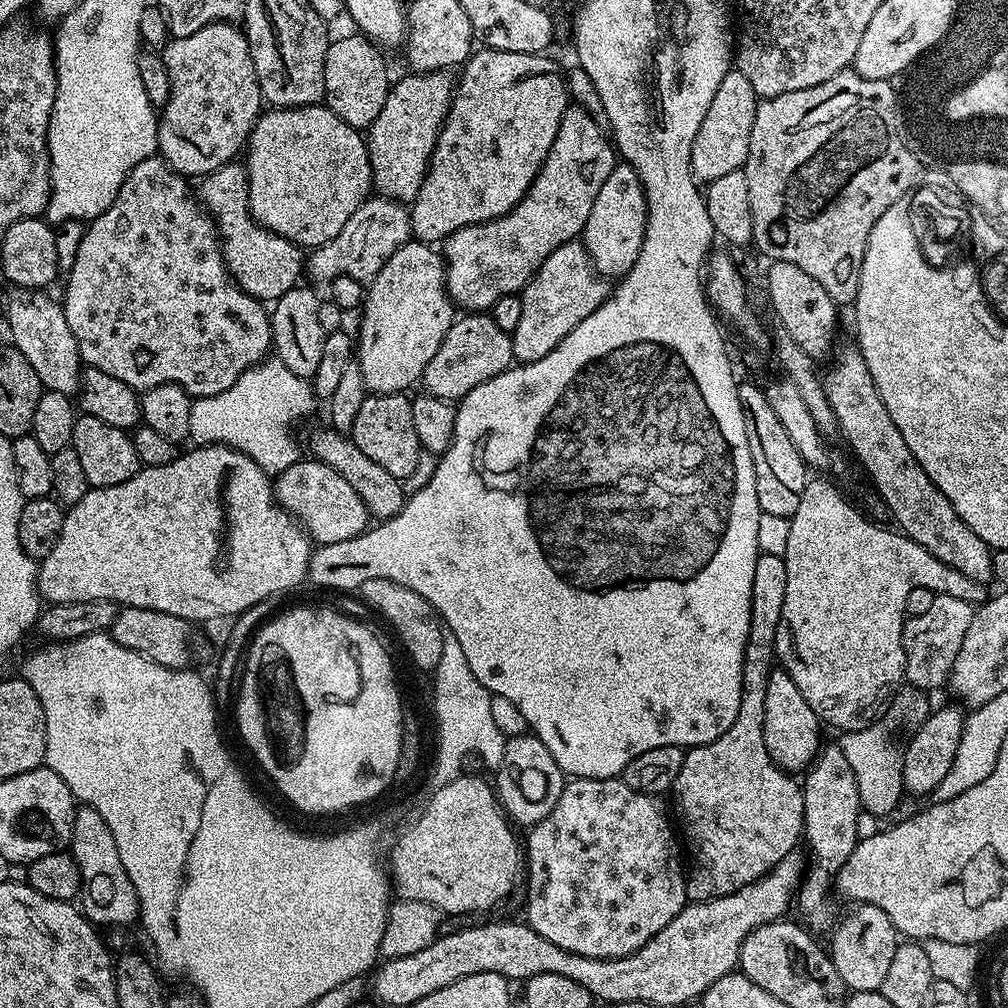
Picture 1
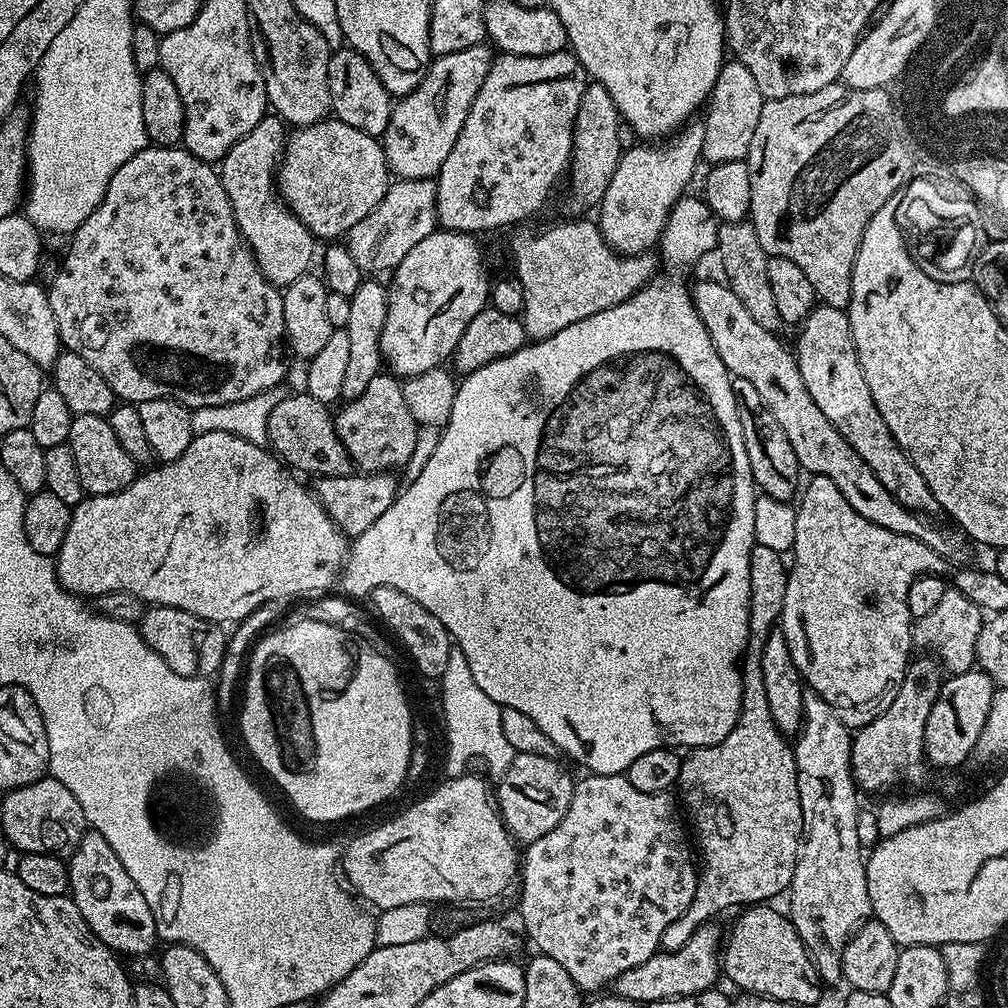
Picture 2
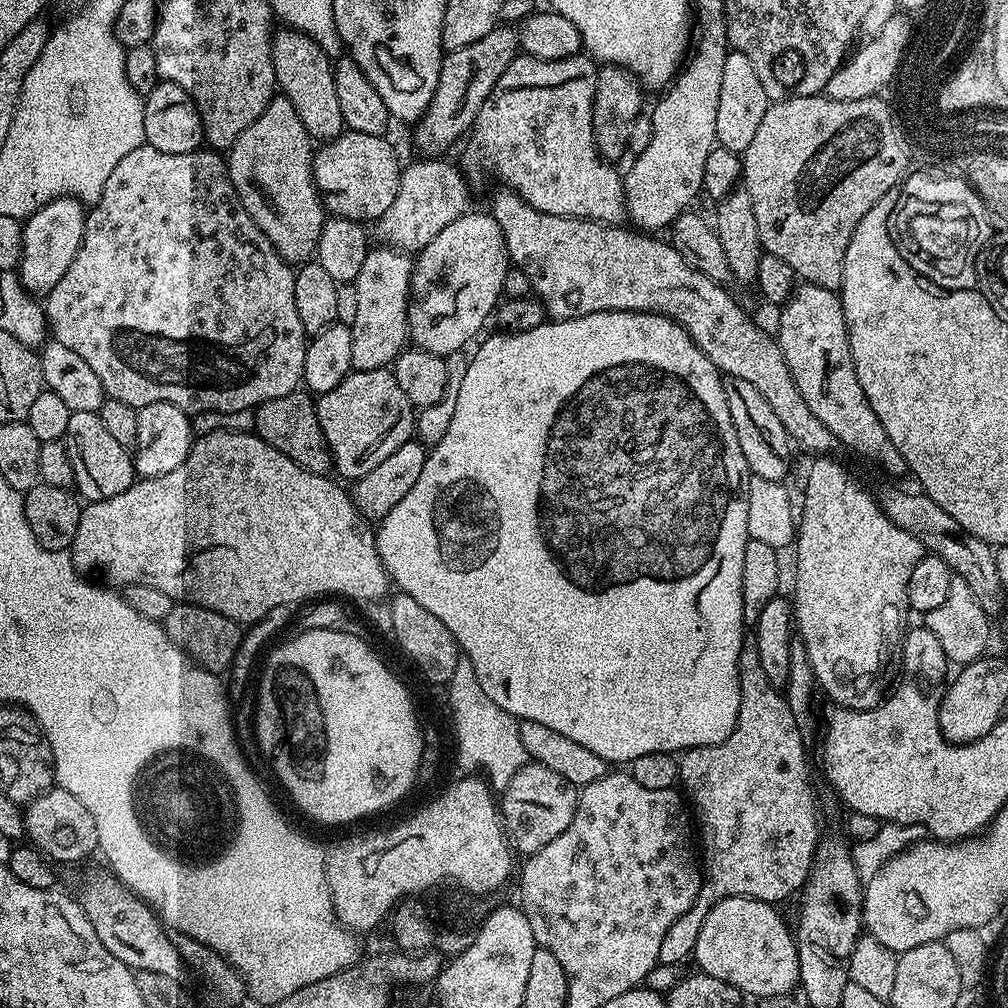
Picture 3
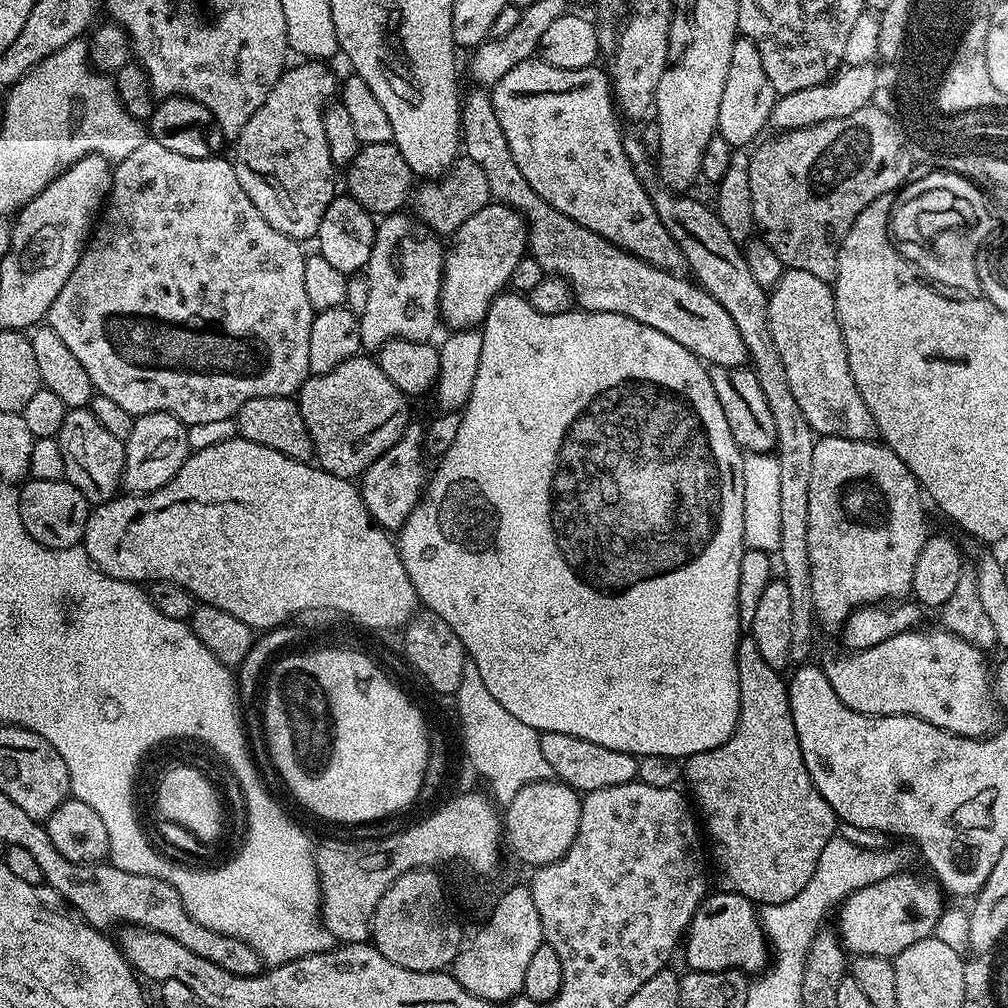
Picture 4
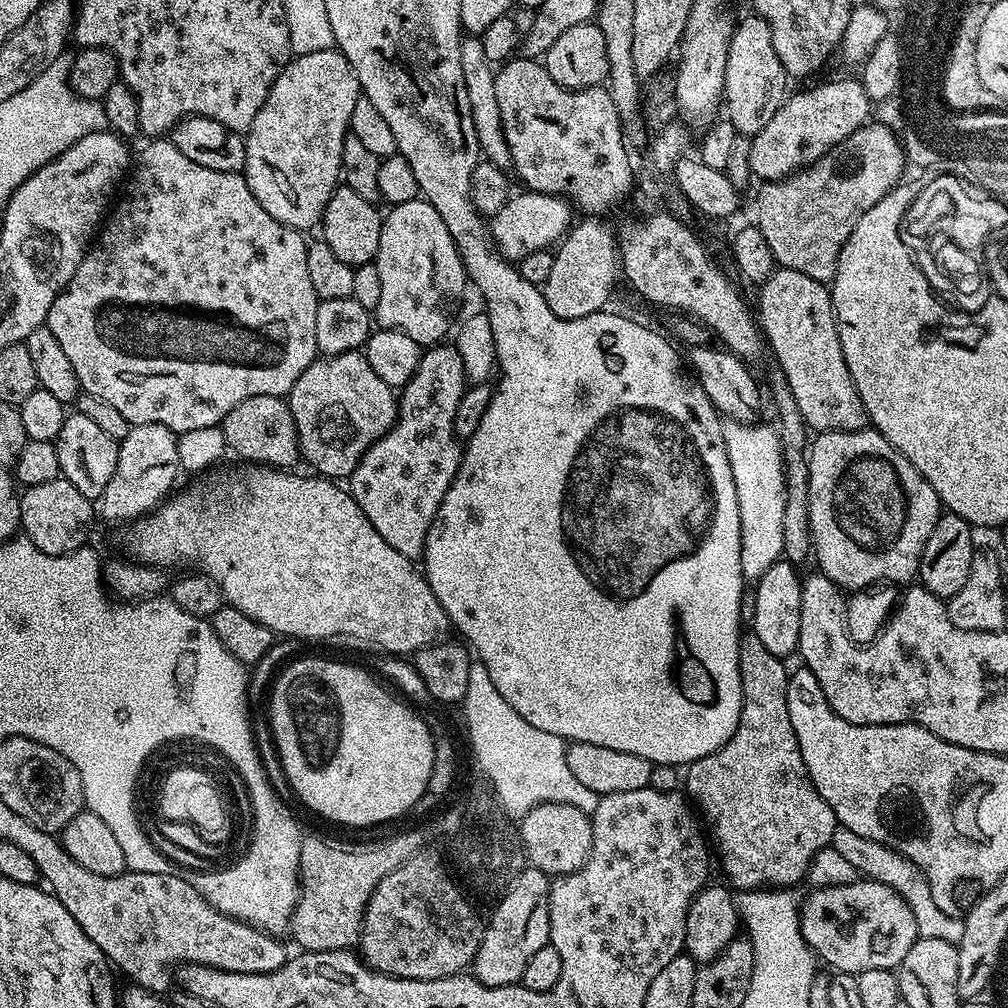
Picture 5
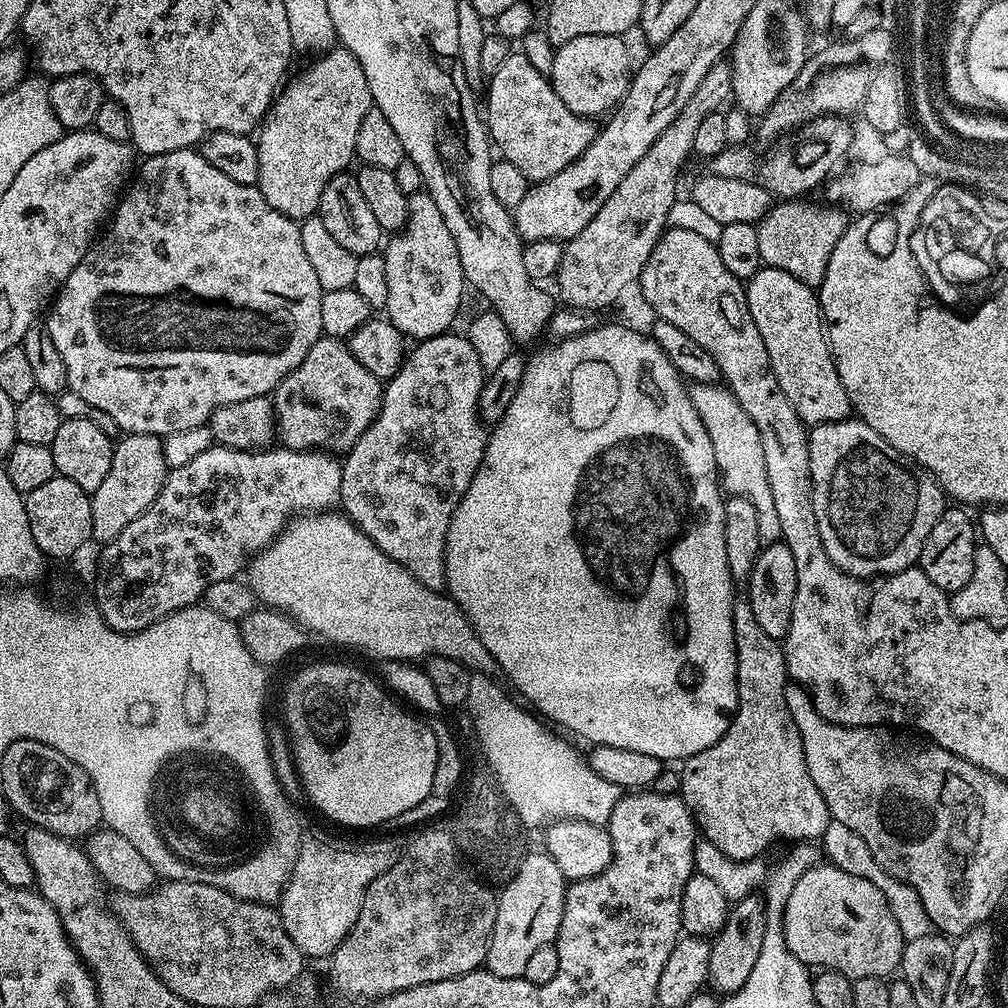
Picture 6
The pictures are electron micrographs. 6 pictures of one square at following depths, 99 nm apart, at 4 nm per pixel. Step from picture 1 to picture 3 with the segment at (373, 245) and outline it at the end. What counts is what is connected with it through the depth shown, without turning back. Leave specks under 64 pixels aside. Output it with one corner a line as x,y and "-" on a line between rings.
420,158
417,164
403,169
400,174
400,189
386,214
375,221
374,228
380,231
385,245
398,248
409,254
419,253
425,248
450,222
469,211
468,184
464,176
452,164
447,164
444,158

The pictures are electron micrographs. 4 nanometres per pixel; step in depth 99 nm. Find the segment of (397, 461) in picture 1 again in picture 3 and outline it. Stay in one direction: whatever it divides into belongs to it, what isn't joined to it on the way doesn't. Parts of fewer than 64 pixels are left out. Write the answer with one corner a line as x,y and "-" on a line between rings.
388,368
349,372
334,390
321,392
315,397
318,426
322,426
324,440
328,443
328,455
333,469
336,468
348,482
361,480
374,466
390,458
398,446
413,439
416,412
410,398
402,394
395,371

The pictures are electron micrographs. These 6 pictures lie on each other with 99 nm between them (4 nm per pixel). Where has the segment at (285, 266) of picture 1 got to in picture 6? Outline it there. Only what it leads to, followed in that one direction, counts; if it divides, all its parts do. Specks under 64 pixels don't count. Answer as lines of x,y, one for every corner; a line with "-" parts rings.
337,46
325,51
319,58
321,58
321,60
314,61
301,76
294,77
292,81
289,79
287,83
283,85
282,91
273,99
272,107
269,108
267,116
264,117
262,123
259,125
258,133
260,132
260,136
257,135
255,137
256,149
258,150
258,178
256,179
256,184
261,194
266,198
266,202
270,202
270,206
274,206
274,210
286,214
291,220
297,222
307,220
308,217
315,216
319,213
322,190
328,185
330,178
343,173
345,169
347,169
344,167
346,167
351,160
355,161
357,159
356,139
358,138
358,126
362,126
362,118
366,118
366,114
374,106
370,92
370,82
366,80
366,74
362,70
362,62
358,62
358,58
354,58
354,54
350,54
350,50
346,50
342,46

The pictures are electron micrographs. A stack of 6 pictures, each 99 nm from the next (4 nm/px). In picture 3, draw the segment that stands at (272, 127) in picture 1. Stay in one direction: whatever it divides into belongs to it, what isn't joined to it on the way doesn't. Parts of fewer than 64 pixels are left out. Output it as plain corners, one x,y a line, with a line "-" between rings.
351,130
321,143
312,157
312,179
325,209
332,216
361,222
375,222
390,210
400,189
401,171
402,163
388,138

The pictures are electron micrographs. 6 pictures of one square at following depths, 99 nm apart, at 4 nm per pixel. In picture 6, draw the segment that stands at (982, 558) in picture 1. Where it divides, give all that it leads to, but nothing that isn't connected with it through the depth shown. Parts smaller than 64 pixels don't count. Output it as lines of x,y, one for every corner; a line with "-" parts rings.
761,266
747,280
746,291
750,318
754,318
754,326
758,326
762,342
766,342
774,378
778,378
782,394
790,398
805,425
849,419
854,409
828,345
817,289
794,278
794,274
786,274
786,270

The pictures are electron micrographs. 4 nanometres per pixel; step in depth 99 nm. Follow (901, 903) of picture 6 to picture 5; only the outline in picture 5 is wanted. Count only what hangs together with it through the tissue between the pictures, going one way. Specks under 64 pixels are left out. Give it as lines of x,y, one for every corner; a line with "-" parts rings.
837,826
832,835
830,845
850,866
854,866
856,872
864,878
874,882
882,882
896,891
910,906
914,914
917,933
923,938
942,938
946,942
959,945
964,929
963,919
959,916
946,914
934,902
934,894
930,894
930,882
926,882
926,874
910,858
906,858
902,853
894,851
890,846
882,842
874,842
870,838
862,838
862,834
854,834
854,830
846,830

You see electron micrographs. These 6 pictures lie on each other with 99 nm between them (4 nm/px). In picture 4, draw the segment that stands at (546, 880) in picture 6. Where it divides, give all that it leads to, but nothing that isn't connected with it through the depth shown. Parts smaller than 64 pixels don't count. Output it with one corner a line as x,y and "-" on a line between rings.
517,886
505,891
487,918
489,920
477,930
476,937
473,935
466,946
461,947
456,961
450,965
450,971
463,988
470,990
470,994
503,1005
505,1000
514,1000
523,993
530,958
546,940
544,919
538,914
538,906
534,906
532,889
528,886

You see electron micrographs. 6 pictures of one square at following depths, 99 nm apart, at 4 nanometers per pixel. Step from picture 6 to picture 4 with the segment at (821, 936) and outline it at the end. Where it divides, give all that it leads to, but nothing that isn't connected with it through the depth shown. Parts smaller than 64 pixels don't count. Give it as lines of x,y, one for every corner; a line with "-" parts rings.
911,871
899,872
897,876
882,878
882,882
874,882
844,899
839,905
840,928
838,935
840,943
853,957
857,956
886,956
895,958
906,946
914,946
922,938
933,935
936,930
936,923
942,911
940,896
942,892
931,879
923,880
920,876
911,876

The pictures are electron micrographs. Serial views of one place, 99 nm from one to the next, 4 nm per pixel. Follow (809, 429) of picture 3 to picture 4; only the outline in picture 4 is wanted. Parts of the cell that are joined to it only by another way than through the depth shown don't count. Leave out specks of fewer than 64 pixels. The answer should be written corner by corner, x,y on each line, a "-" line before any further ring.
472,86
469,92
463,95
460,105
460,123
462,125
462,152
463,155
470,157
474,162
478,162
478,166
482,166
482,170
486,172
486,182
490,182
490,194
492,200
498,204
504,204
508,208
513,208
515,212
521,213
528,225
528,252
538,262
538,266
544,268
545,273
555,274
557,277
568,281
569,288
575,303
579,305
585,312
617,312
626,318
634,318
634,322
642,322
642,326
654,326
654,330
662,330
662,334
666,334
666,338
674,338
674,342
678,342
678,346
686,346
686,350
690,350
698,359
703,360
705,365
715,366
717,368
738,368
749,363
748,351
742,342
742,334
738,334
738,326
734,326
734,318
730,318
730,314
726,314
726,310
722,310
722,306
718,306
718,302
714,302
714,298
706,289
700,287
699,284
693,282
687,275
667,272
653,264
647,264
645,260
639,260
636,256
622,251
618,246
614,246
606,238
602,238
598,234
594,234
594,230
586,230
586,226
578,226
578,222
574,222
574,218
566,218
566,214
562,214
558,210
554,210
554,206
550,206
541,196
535,192
530,186
530,182
526,182
522,170
518,170
518,162
514,162
514,154
510,154
510,142
506,142
506,134
502,134
502,126
498,123
498,116
494,114
494,102
492,101
492,93
487,87

